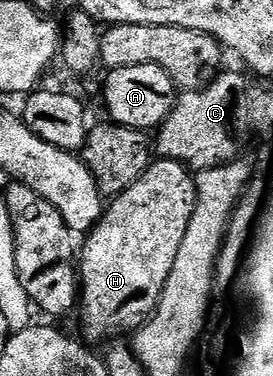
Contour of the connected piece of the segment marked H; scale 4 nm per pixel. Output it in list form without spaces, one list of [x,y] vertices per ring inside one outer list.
[[[153,160],[148,170],[126,191],[117,193],[105,208],[103,217],[83,238],[78,253],[80,275],[80,299],[78,314],[84,324],[87,340],[100,341],[103,337],[120,339],[123,333],[132,335],[147,323],[162,295],[163,287],[174,268],[174,261],[181,250],[182,239],[194,212],[196,178],[182,163],[177,161]]]

